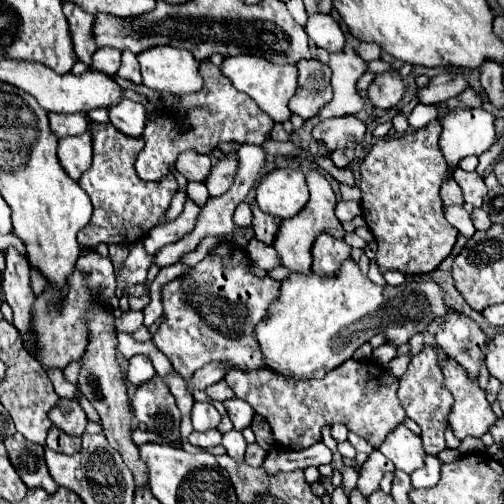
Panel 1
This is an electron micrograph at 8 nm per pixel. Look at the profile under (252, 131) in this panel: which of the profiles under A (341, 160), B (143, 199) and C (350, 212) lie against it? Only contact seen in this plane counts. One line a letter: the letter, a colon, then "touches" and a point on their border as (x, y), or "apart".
A: apart
B: touches (136, 170)
C: apart

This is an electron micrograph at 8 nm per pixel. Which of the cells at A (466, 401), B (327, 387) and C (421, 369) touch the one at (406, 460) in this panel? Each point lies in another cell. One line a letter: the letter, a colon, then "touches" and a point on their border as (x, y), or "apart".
A: apart
B: touches (388, 433)
C: touches (422, 444)

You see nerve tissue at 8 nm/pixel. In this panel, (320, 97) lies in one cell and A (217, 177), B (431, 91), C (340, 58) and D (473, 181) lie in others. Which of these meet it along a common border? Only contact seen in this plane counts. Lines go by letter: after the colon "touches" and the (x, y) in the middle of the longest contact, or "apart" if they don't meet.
A: apart
B: apart
C: touches (331, 89)
D: apart

